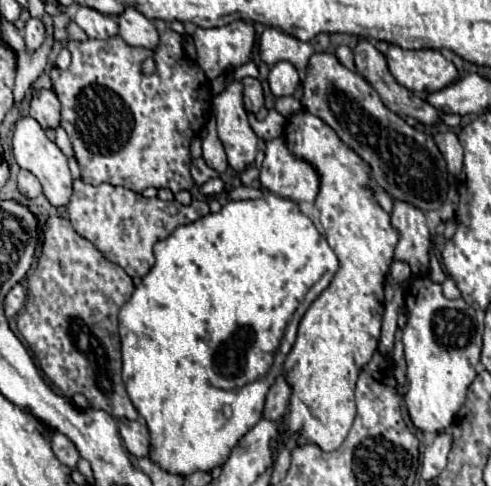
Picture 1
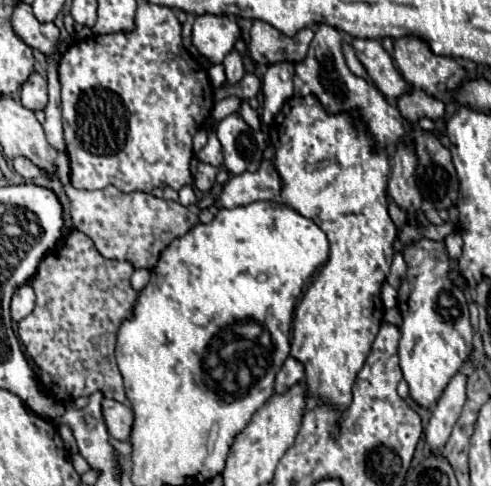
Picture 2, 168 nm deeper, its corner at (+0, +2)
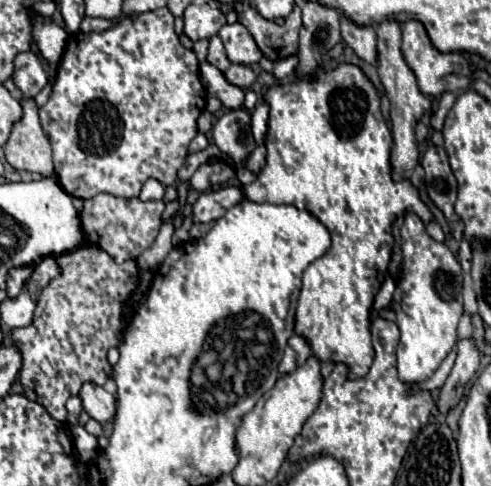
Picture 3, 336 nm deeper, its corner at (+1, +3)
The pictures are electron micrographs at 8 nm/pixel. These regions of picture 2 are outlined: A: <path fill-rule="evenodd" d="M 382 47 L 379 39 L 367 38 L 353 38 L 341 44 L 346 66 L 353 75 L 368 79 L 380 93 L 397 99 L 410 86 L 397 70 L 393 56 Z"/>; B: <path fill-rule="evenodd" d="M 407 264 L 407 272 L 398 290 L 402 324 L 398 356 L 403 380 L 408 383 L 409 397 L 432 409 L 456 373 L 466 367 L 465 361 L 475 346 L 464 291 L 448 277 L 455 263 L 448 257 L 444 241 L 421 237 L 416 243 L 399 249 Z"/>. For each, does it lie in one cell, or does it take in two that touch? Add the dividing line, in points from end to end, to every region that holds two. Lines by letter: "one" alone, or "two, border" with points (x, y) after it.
A: two, border (350, 41), (350, 46), (359, 62), (365, 68), (368, 78)
B: one

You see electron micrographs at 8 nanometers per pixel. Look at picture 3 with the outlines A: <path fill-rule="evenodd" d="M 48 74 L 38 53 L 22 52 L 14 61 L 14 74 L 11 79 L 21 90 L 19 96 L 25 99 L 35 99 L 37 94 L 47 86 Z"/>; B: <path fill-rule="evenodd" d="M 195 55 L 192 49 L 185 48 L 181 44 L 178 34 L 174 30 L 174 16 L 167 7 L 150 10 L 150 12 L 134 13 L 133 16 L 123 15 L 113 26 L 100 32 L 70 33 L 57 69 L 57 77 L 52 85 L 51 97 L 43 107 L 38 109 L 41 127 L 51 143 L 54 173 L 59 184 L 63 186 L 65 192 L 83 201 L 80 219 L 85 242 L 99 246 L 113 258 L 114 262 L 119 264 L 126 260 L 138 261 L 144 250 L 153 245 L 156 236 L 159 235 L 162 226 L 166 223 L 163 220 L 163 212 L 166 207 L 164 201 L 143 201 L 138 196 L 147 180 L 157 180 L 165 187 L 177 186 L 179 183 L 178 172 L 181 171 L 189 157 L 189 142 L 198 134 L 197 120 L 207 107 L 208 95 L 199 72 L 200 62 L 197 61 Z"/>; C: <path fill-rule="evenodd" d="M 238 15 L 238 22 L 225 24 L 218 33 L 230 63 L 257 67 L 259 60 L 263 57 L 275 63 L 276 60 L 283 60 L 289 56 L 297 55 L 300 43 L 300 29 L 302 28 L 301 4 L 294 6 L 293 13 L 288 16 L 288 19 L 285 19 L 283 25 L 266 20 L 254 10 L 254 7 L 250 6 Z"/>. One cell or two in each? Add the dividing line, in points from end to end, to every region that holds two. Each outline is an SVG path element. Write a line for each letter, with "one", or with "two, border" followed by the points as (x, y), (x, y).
A: one
B: two, border (137, 197), (123, 197), (108, 192), (101, 192), (87, 198), (83, 202)
C: two, border (238, 22), (246, 28), (264, 56)

